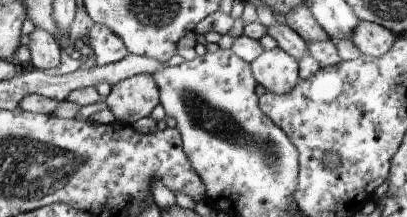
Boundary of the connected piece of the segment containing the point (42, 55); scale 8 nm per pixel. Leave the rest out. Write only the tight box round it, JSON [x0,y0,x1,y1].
[28,26,62,70]

